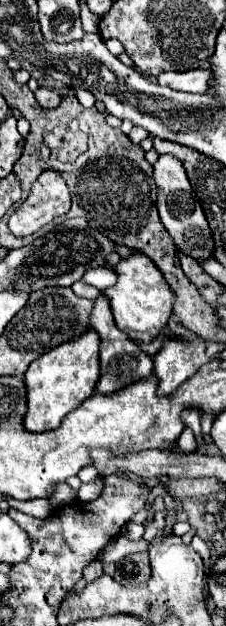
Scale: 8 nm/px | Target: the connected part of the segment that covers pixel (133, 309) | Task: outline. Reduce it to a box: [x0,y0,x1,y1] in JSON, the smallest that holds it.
[103,252,175,342]

